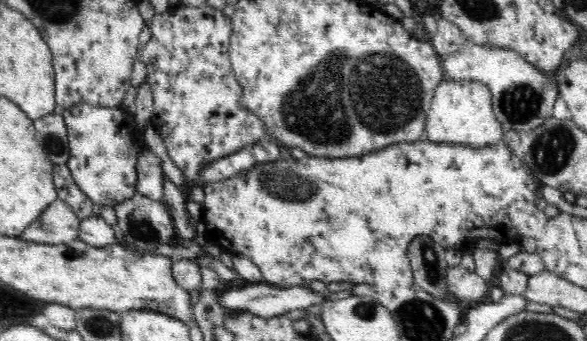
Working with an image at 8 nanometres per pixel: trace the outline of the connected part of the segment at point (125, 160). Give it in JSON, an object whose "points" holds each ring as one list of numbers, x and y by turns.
{"points":[[73,105,62,113,68,132,70,174,82,192,96,205,117,206,137,192,136,143,132,139,133,116,119,108]]}

